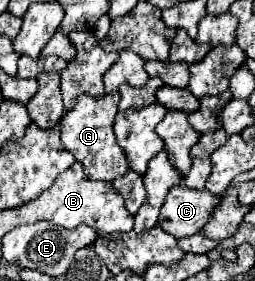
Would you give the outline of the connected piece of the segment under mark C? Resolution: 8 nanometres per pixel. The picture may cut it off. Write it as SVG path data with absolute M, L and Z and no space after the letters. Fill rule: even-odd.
M180 183L168 191L166 201L160 209L158 225L176 239L190 237L202 231L220 201L222 195L212 195L206 189L188 189L184 183Z

